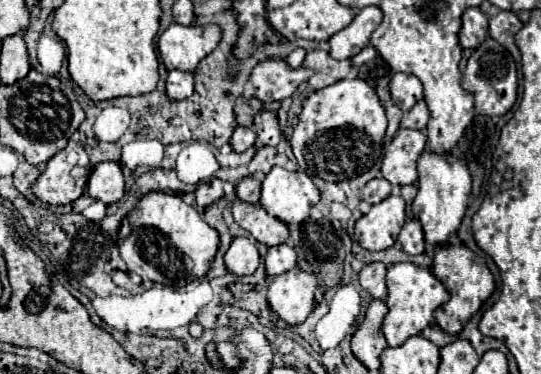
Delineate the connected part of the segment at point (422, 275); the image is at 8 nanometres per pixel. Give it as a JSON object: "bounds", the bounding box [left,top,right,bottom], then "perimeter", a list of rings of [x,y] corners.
{"bounds":[382,262,450,346],"perimeter":[[[400,262],[392,264],[386,274],[386,284],[388,284],[388,314],[382,324],[382,332],[388,340],[388,346],[400,346],[404,344],[410,336],[420,334],[426,326],[432,324],[432,314],[434,310],[450,300],[448,290],[444,284],[432,274],[430,268],[420,268],[410,262]]]}

